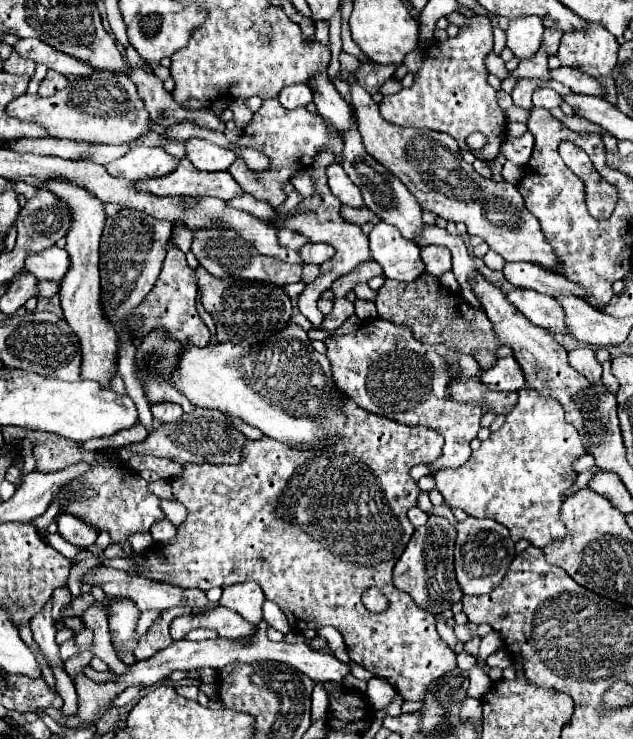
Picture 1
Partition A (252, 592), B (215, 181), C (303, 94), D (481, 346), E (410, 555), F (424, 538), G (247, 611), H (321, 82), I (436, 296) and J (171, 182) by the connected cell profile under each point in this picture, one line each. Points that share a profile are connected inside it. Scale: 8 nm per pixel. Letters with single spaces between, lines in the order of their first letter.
A G
B J
C
D I
E F
H

